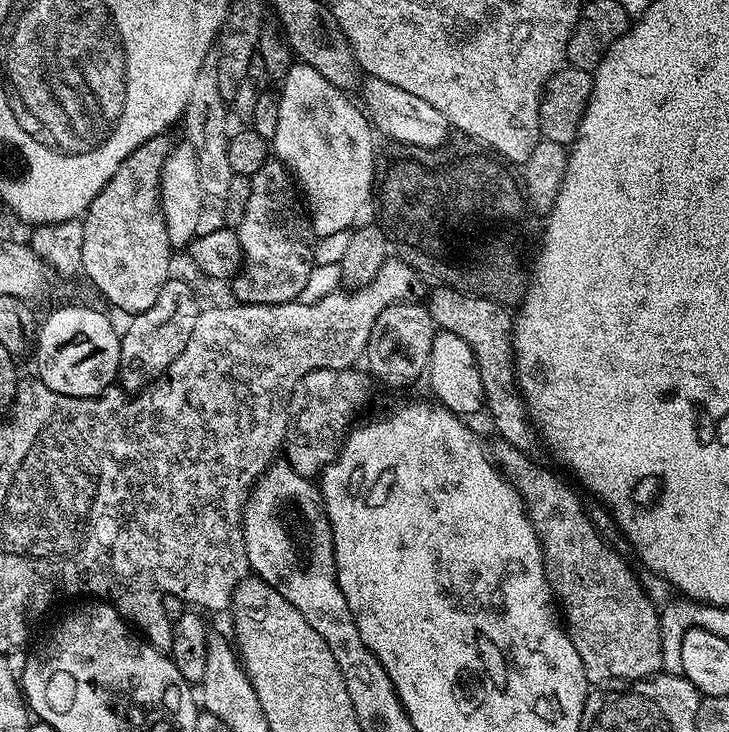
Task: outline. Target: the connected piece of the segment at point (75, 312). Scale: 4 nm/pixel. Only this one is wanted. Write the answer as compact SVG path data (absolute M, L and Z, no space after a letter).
M68 304L43 317L34 337L38 379L67 396L98 396L113 387L120 370L121 333L96 308Z

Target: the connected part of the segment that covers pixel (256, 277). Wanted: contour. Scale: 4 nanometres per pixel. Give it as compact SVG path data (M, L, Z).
M269 158L250 177L246 214L235 234L240 240L242 271L230 281L236 295L233 297L241 304L290 304L298 301L313 267L314 233L294 177L282 161Z

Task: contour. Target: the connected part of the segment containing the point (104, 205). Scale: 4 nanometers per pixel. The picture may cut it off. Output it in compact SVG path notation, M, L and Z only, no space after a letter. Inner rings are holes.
M167 135L150 138L126 162L114 170L110 182L102 186L102 190L90 202L88 211L82 217L84 229L82 230L82 272L88 275L88 280L113 304L127 314L145 312L154 306L158 294L162 294L162 286L173 275L172 252L174 246L168 240L168 231L164 216L160 212L160 175L162 166L166 162L168 153L172 151L173 141L168 141Z

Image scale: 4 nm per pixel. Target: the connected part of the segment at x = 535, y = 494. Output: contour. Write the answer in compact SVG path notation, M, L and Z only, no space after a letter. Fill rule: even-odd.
M499 438L493 441L490 444L492 462L516 488L516 493L524 503L524 512L540 536L546 578L562 609L562 620L570 642L574 642L574 650L578 650L578 658L582 658L582 670L589 685L604 686L607 685L604 684L607 680L635 682L657 675L661 671L662 662L660 613L657 605L652 605L651 598L640 589L640 584L636 581L635 574L628 569L627 562L614 549L608 548L607 542L600 537L603 536L601 529L587 515L580 513L579 498L558 477L551 476L546 469L535 464L523 449Z

